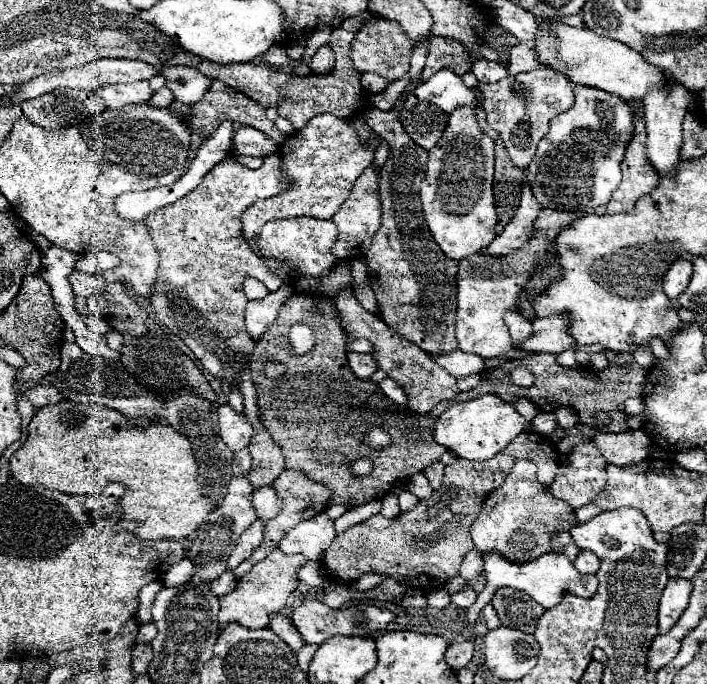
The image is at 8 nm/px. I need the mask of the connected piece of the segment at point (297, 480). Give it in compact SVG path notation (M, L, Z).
M295 469L283 471L271 485L273 485L273 489L277 489L277 495L279 495L281 501L283 501L283 509L281 509L281 513L279 513L277 517L273 517L273 519L267 521L267 525L265 525L265 529L263 529L263 541L261 541L261 545L253 551L253 555L251 555L239 569L233 571L237 577L241 577L241 575L247 571L247 569L243 569L243 567L255 565L257 561L265 559L265 557L279 545L281 537L283 537L289 529L293 529L293 525L297 525L297 523L301 523L301 521L305 521L305 519L309 519L309 517L315 517L315 515L323 513L323 511L325 511L325 503L327 503L329 495L331 495L327 487L323 487L323 485L319 485L319 483L315 483L315 481L311 481L311 479L307 479L303 473L299 473L299 471L295 471Z

